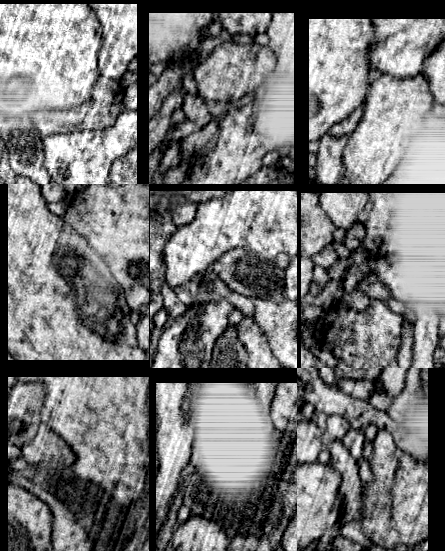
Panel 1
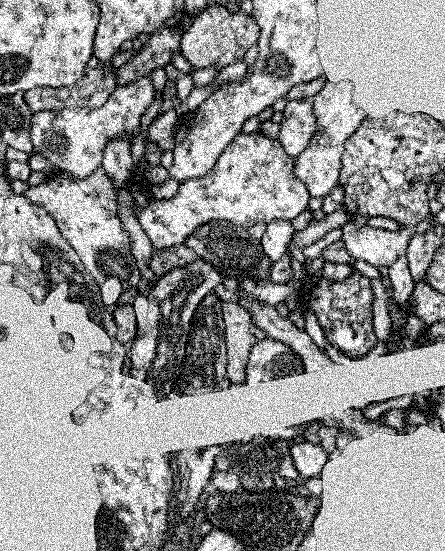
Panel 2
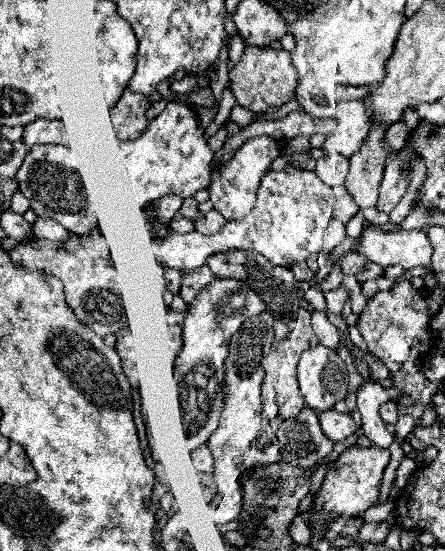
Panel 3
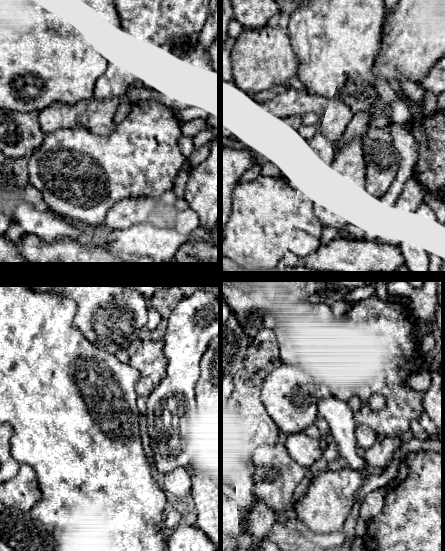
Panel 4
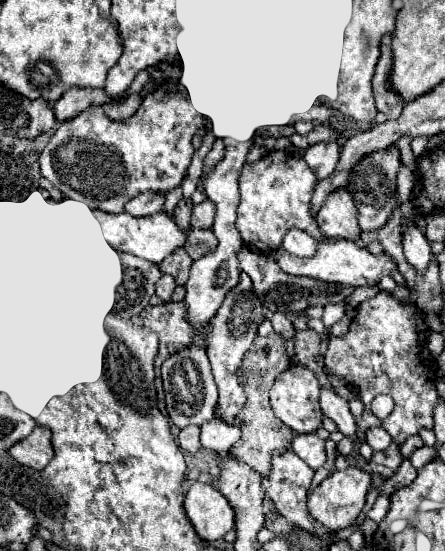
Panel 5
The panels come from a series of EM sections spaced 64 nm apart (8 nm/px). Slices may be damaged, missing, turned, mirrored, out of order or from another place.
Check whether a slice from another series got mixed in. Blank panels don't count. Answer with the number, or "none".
none

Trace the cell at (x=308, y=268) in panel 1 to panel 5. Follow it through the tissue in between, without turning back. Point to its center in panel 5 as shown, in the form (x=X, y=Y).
(x=297, y=242)

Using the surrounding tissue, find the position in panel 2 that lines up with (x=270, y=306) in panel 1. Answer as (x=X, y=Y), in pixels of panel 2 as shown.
(x=247, y=275)

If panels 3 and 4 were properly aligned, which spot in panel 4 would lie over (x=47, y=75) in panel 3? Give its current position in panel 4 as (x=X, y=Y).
(x=59, y=63)

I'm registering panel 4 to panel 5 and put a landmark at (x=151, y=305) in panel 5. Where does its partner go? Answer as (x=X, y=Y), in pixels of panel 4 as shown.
(x=139, y=341)

